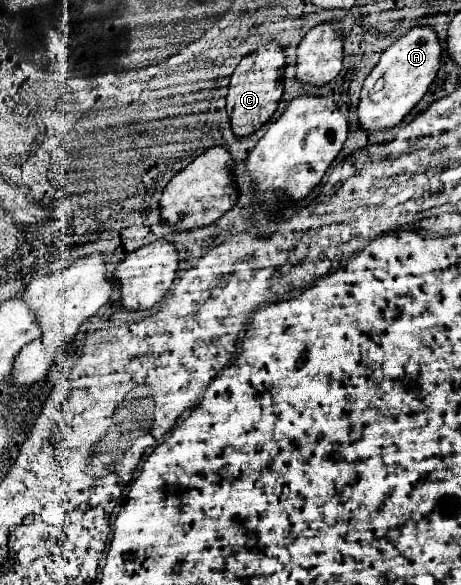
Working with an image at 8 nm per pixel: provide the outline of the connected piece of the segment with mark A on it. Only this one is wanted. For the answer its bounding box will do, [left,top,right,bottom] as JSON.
[359,26,441,132]

